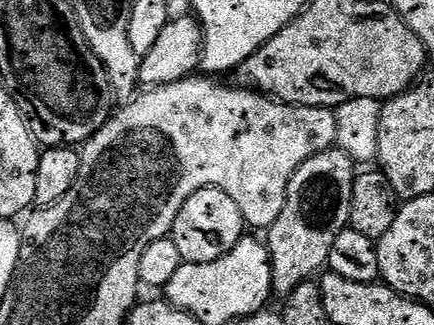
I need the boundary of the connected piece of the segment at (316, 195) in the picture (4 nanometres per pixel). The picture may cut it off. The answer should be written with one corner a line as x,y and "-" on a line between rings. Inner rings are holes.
339,147
307,159
307,163
295,171
287,187
283,212
267,230
273,292
278,298
288,297
299,283
314,280
328,266
335,239
350,228
351,195
358,172
358,166

